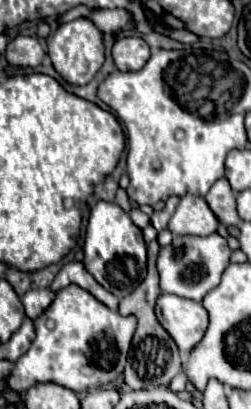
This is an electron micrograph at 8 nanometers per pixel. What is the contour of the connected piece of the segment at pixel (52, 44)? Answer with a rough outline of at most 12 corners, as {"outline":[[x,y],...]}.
{"outline":[[88,18],[46,40],[56,72],[88,84],[104,64],[102,32]]}

